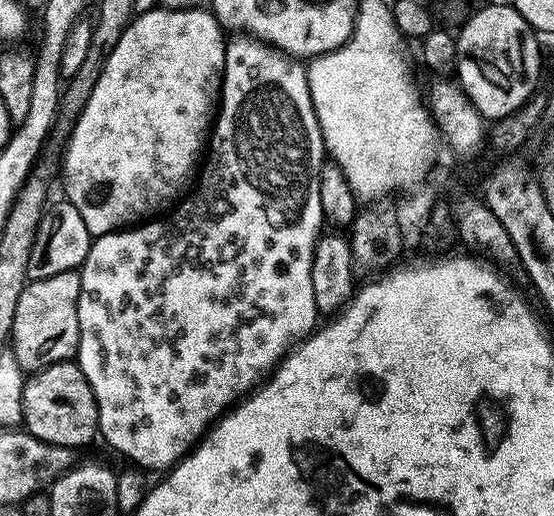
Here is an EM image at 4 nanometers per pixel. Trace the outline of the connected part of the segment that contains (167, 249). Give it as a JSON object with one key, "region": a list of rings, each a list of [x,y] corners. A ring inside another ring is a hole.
{"region":[[[255,37],[252,38],[236,38],[233,42],[231,39],[224,47],[222,93],[218,99],[214,129],[210,134],[210,149],[195,183],[196,191],[194,186],[191,193],[171,211],[173,214],[169,218],[148,220],[143,224],[118,230],[114,234],[99,235],[93,241],[84,265],[78,271],[80,346],[76,350],[76,358],[96,397],[100,421],[99,437],[101,439],[104,437],[118,453],[125,454],[132,461],[129,463],[148,472],[151,470],[164,472],[175,466],[208,433],[221,414],[241,401],[249,392],[257,389],[284,361],[289,351],[313,333],[318,326],[318,321],[316,322],[318,311],[314,304],[314,284],[310,281],[310,268],[314,260],[316,240],[325,225],[322,204],[318,200],[320,169],[326,165],[324,138],[320,134],[320,125],[312,107],[307,69],[297,59]]]}

